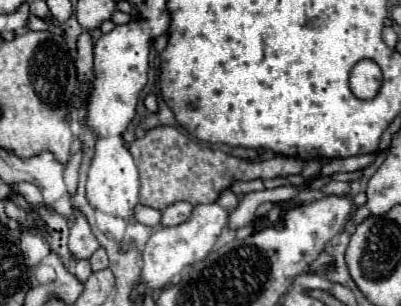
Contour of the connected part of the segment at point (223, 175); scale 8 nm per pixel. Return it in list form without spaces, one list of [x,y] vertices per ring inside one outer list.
[[[175,127],[149,129],[141,139],[129,145],[129,151],[137,163],[141,175],[141,197],[139,203],[163,211],[177,201],[189,201],[193,205],[215,203],[217,197],[231,187],[235,181],[251,179],[273,179],[301,173],[301,159],[295,157],[273,157],[265,161],[249,161],[227,155],[219,149],[209,149],[197,141],[191,141]]]

